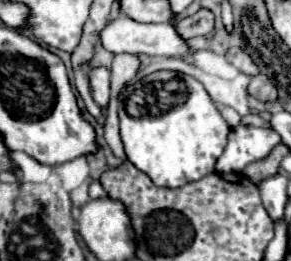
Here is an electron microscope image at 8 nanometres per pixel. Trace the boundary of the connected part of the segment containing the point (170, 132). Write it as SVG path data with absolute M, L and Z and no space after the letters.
M155 71L143 79L139 79L135 85L127 85L123 91L125 99L119 103L119 119L121 119L121 139L125 145L127 159L145 175L151 177L151 181L159 187L181 187L185 183L197 181L215 169L215 161L223 153L227 145L227 135L231 127L221 117L219 109L211 101L205 87L183 73L175 71Z

